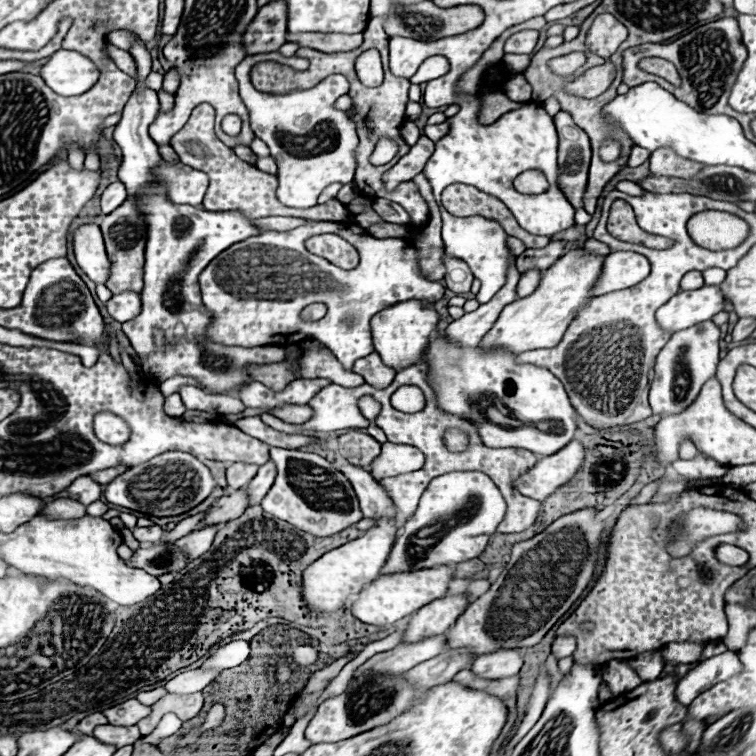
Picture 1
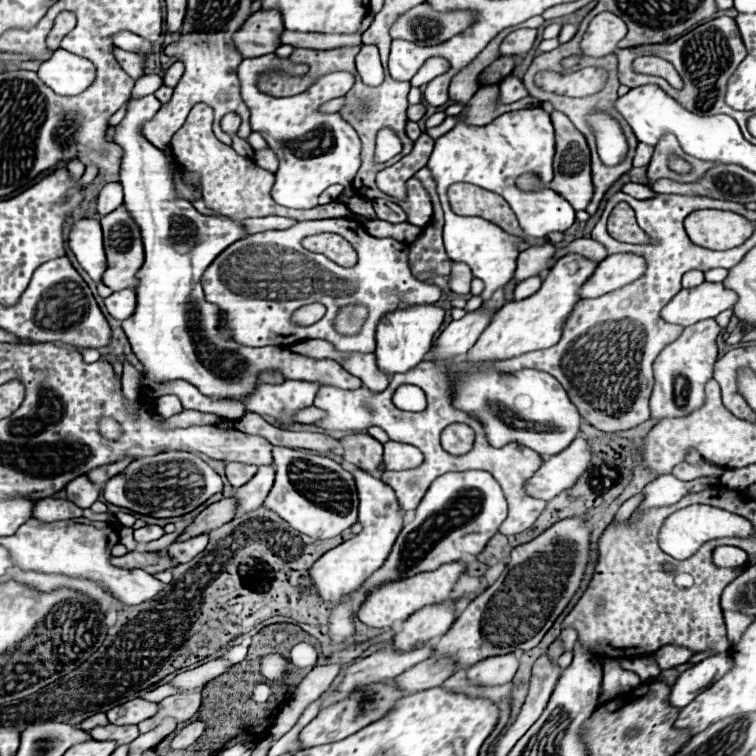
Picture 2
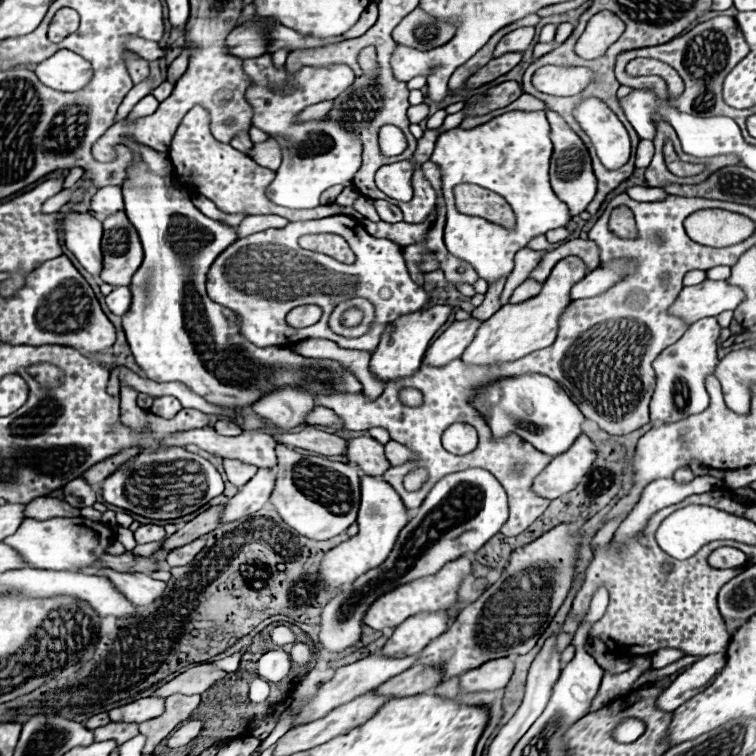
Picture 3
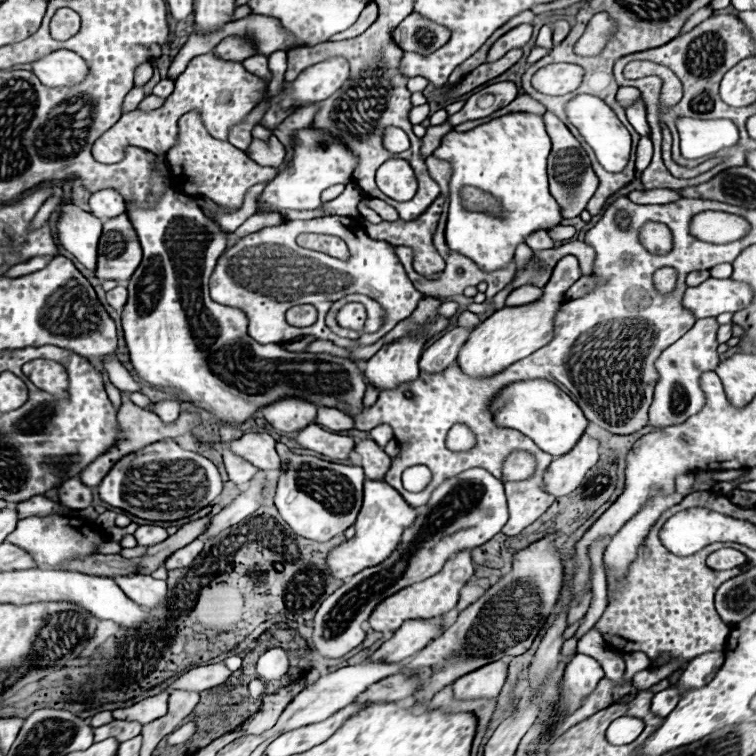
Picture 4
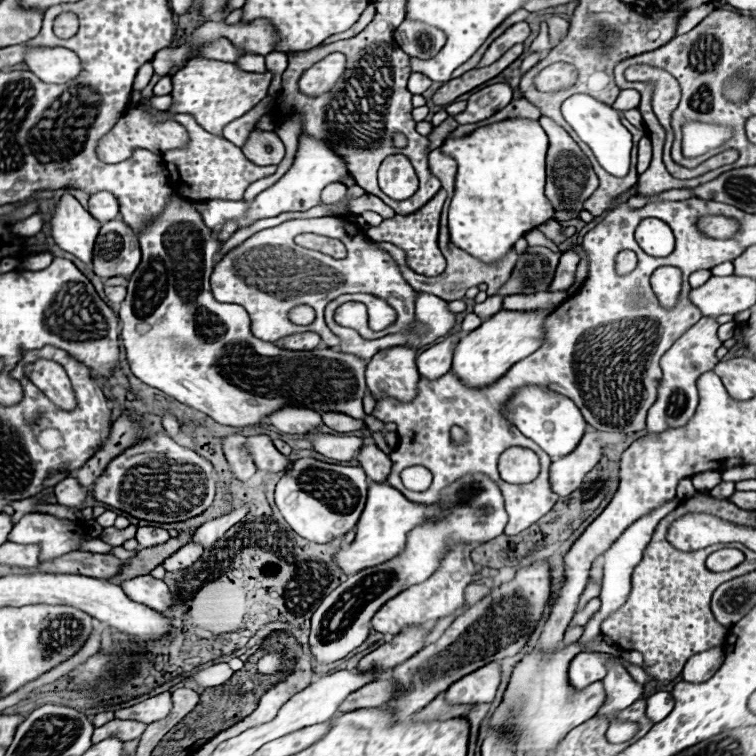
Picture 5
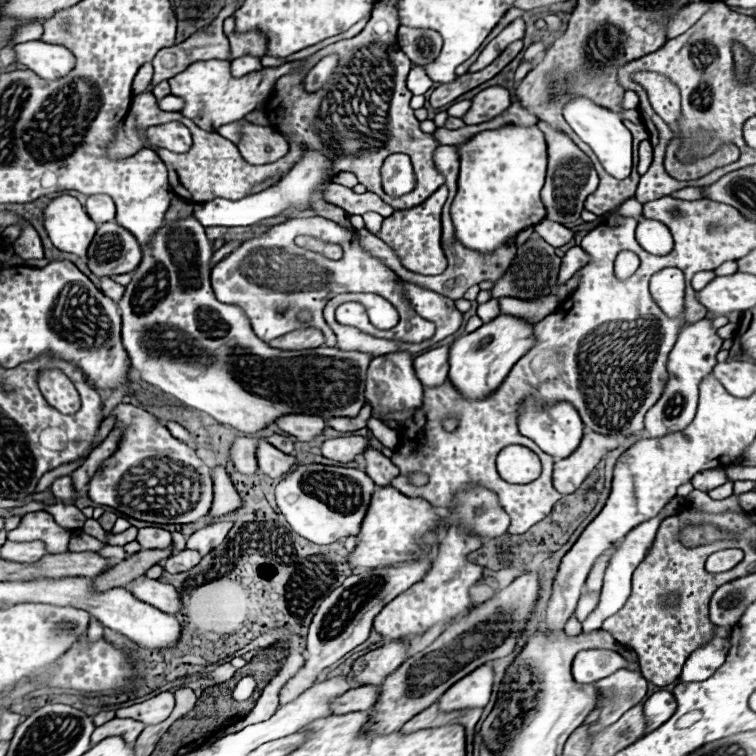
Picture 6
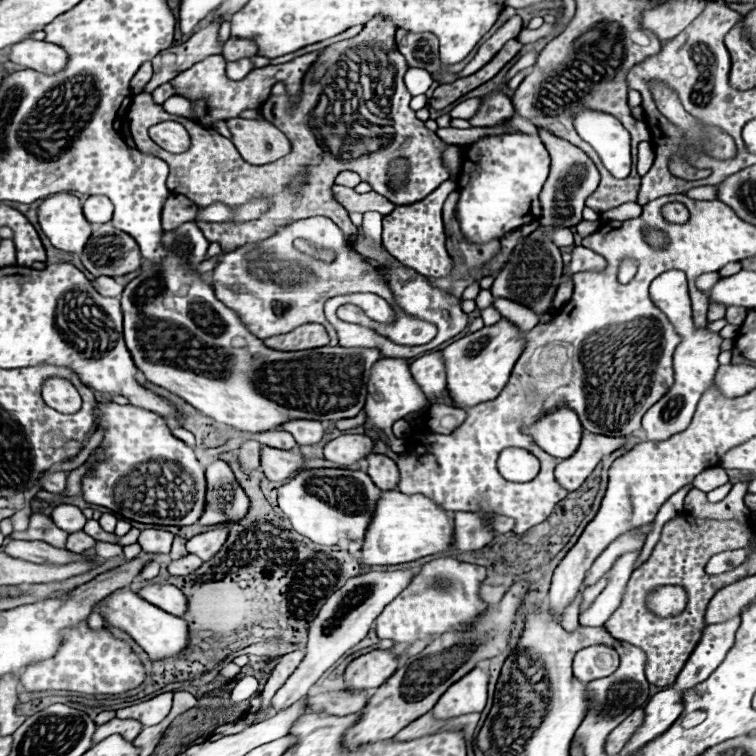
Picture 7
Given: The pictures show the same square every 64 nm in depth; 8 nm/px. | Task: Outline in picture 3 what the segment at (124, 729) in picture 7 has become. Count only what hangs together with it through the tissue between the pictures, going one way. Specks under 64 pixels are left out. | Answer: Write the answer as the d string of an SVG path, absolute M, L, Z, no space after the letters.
M110 722L106 726L100 726L94 730L94 740L102 742L102 740L116 740L118 744L124 744L128 740L132 740L134 736L138 736L138 724L118 724L118 722Z

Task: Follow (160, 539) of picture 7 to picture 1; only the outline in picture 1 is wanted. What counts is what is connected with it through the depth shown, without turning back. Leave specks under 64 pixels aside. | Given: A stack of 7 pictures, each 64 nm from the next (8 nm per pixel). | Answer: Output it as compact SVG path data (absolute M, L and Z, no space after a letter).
M136 526L132 532L134 532L134 538L142 544L156 544L162 538L162 528L160 526L148 526L148 528Z

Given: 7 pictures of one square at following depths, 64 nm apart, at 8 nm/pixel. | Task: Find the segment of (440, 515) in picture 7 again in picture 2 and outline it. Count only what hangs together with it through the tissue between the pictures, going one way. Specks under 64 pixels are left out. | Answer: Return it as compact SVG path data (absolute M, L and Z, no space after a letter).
M342 462L342 466L346 470L350 470L354 476L358 498L360 498L358 520L362 522L364 530L360 534L356 534L352 540L328 550L310 568L310 578L316 588L316 594L330 606L338 604L338 600L342 600L342 596L356 592L362 586L362 580L370 578L384 564L384 560L388 558L388 554L396 542L396 536L400 534L400 530L404 526L400 508L398 508L398 500L394 496L394 490L388 484L382 484L382 480L378 480L372 474L362 472L360 468L354 468L346 462Z

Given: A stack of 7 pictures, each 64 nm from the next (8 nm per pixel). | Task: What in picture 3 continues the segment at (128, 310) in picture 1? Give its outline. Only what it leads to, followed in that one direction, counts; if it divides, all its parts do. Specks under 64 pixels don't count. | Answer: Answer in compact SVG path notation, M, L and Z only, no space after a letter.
M114 288L108 296L106 296L106 306L110 308L112 314L116 316L124 316L130 310L132 304L132 294L130 288Z

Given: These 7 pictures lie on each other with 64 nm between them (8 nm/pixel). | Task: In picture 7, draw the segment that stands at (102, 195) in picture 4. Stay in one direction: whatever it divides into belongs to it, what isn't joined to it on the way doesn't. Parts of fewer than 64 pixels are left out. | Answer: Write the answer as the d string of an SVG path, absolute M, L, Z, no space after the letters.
M90 196L84 202L84 216L92 222L92 224L104 224L112 220L112 212L114 206L106 196Z

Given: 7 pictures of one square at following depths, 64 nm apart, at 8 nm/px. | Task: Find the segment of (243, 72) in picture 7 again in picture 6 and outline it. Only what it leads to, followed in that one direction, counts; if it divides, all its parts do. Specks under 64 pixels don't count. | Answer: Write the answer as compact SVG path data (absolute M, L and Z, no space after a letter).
M240 56L231 62L231 74L234 77L240 77L247 73L254 72L254 70L262 70L260 58L256 56Z

